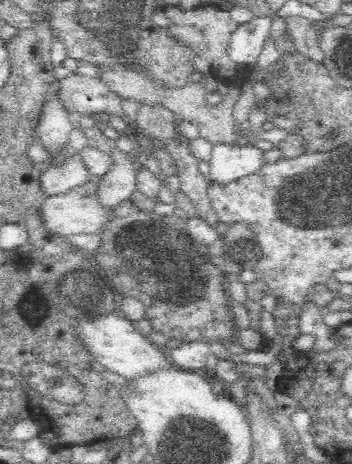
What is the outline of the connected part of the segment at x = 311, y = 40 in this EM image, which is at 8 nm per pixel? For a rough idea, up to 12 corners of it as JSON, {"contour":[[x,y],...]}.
{"contour":[[285,18],[296,53],[317,66],[326,55],[307,19]]}

